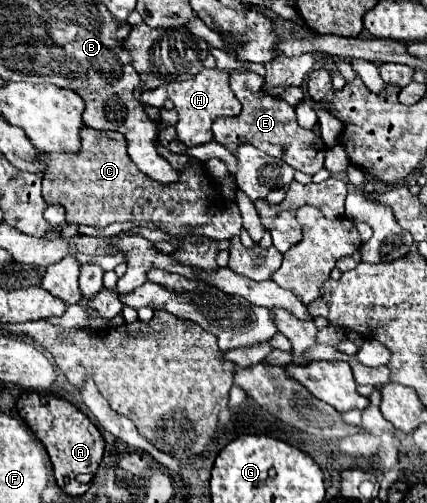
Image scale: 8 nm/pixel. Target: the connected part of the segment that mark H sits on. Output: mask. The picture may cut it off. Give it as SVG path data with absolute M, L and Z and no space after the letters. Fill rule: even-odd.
M203 68L197 76L185 82L171 82L171 84L165 84L165 86L159 86L155 90L147 90L141 94L141 102L145 106L155 106L155 108L161 108L167 98L173 100L179 112L177 138L187 146L199 146L213 140L213 134L211 134L213 120L219 116L237 116L241 112L241 104L235 98L233 90L229 88L229 72L219 70L219 68L213 68L213 70Z

